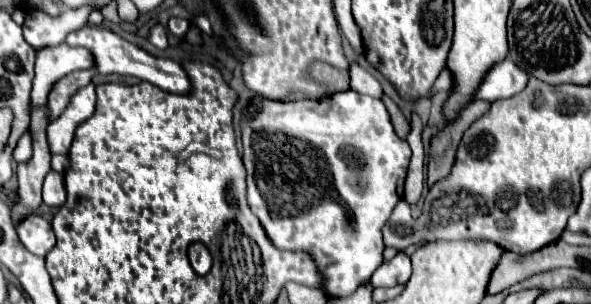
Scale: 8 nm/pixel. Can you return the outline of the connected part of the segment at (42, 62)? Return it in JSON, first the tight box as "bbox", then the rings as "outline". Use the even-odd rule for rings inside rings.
{"bbox":[32,44,94,108],"outline":[[[60,44],[54,48],[42,48],[36,58],[36,78],[32,88],[32,108],[44,104],[52,82],[64,78],[77,70],[88,70],[94,66],[92,53],[84,47]],[[38,98],[38,100],[36,100]]]}

